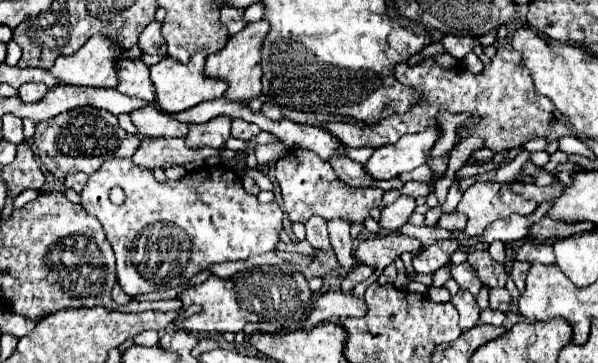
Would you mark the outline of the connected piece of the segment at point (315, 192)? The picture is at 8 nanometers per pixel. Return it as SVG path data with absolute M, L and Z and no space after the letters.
M287 150L285 158L275 162L275 178L281 186L283 206L291 222L307 222L311 216L321 216L325 220L343 218L349 224L363 224L373 208L381 208L383 190L377 186L351 188L337 178L331 164L319 158L311 150Z

